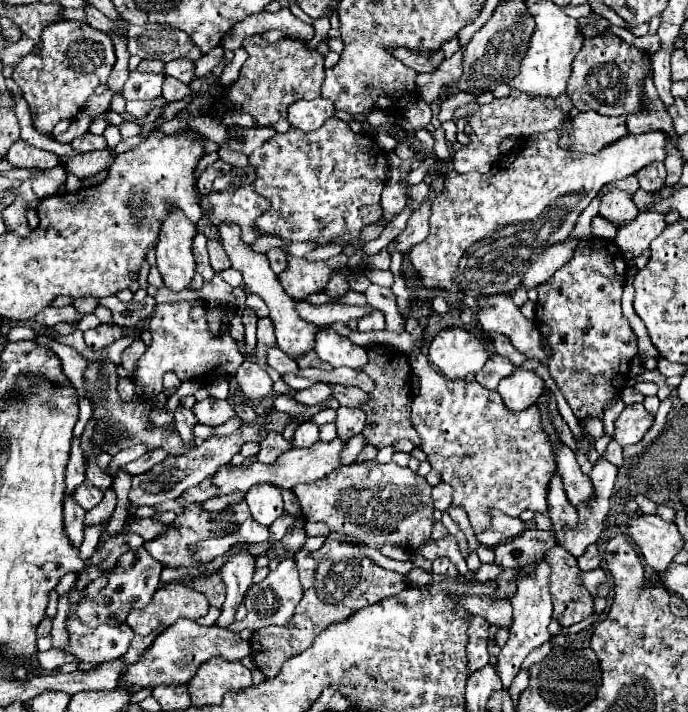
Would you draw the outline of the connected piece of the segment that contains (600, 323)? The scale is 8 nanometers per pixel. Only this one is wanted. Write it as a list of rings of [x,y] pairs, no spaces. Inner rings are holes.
[[[588,238],[578,244],[574,256],[566,262],[566,266],[558,268],[554,276],[538,286],[536,300],[536,326],[544,338],[544,344],[552,350],[548,370],[558,388],[562,390],[566,402],[570,404],[576,418],[596,416],[602,418],[604,406],[618,398],[624,382],[628,380],[630,360],[638,352],[636,334],[630,328],[630,322],[622,314],[620,298],[626,282],[626,260],[624,252],[616,246],[614,240]]]

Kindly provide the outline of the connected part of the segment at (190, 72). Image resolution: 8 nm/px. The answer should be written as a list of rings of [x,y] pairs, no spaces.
[[[186,58],[172,60],[164,66],[164,76],[172,76],[184,84],[190,84],[194,80],[194,62],[190,62]]]

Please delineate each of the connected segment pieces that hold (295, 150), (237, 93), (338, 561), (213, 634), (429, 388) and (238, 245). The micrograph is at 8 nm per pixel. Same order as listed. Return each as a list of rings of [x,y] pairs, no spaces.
[[[338,118],[326,120],[318,132],[304,134],[290,128],[266,140],[248,156],[256,170],[256,192],[268,200],[268,210],[254,220],[258,236],[276,236],[284,242],[314,242],[326,246],[336,240],[354,242],[362,228],[384,218],[380,196],[390,178],[390,164],[384,152],[368,152],[368,136],[354,134]]]
[[[254,34],[242,42],[248,52],[248,60],[240,70],[240,78],[220,94],[218,108],[238,106],[242,112],[252,114],[258,126],[272,126],[280,118],[286,118],[288,106],[302,98],[318,98],[324,82],[324,56],[316,50],[306,50],[304,42],[284,38],[280,42],[268,42],[260,34]]]
[[[328,538],[320,550],[314,552],[304,548],[298,550],[296,564],[298,564],[304,596],[296,606],[294,616],[284,626],[266,626],[252,632],[252,660],[256,668],[264,674],[264,678],[274,678],[288,658],[312,646],[314,638],[330,624],[348,620],[350,614],[358,612],[360,608],[376,604],[382,598],[400,594],[404,588],[416,586],[410,582],[408,576],[380,568],[368,556],[364,556],[356,546],[342,544],[332,538]]]
[[[178,620],[156,638],[150,650],[136,664],[126,670],[124,680],[140,684],[144,688],[156,688],[160,684],[188,684],[198,666],[214,656],[220,656],[224,660],[242,660],[250,656],[250,644],[242,640],[240,634],[234,634],[230,630],[216,626],[204,628],[194,620]]]
[[[418,352],[410,360],[412,372],[420,378],[420,392],[412,400],[410,418],[416,432],[422,438],[422,452],[426,452],[428,462],[434,470],[442,474],[442,480],[452,486],[452,504],[462,506],[470,518],[474,532],[482,532],[490,524],[490,508],[498,508],[504,514],[518,518],[524,510],[544,512],[546,510],[546,488],[550,476],[554,476],[552,442],[540,424],[538,406],[530,406],[522,412],[508,412],[502,404],[498,392],[486,390],[476,382],[448,380],[440,372],[432,370],[426,354]]]
[[[222,224],[218,226],[218,232],[222,236],[222,246],[226,248],[226,254],[232,262],[232,268],[240,270],[242,276],[244,276],[244,282],[246,282],[246,290],[252,292],[252,294],[258,294],[266,306],[270,308],[270,318],[274,320],[274,326],[276,326],[276,346],[286,352],[292,360],[296,360],[298,356],[304,356],[306,352],[310,352],[314,348],[314,336],[320,328],[316,328],[314,324],[308,324],[304,322],[298,314],[296,314],[296,306],[294,306],[294,300],[282,290],[280,282],[276,280],[276,274],[272,272],[270,264],[268,264],[268,258],[264,254],[256,254],[250,250],[248,244],[244,244],[240,240],[240,228],[234,226],[234,224]]]

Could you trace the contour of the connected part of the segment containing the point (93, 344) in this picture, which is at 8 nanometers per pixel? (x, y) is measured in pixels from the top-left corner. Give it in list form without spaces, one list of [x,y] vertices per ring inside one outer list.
[[[100,324],[100,326],[84,332],[86,344],[88,344],[90,348],[96,348],[96,350],[110,346],[112,342],[120,340],[122,336],[124,336],[124,332],[122,332],[122,328],[116,326],[116,324]]]

